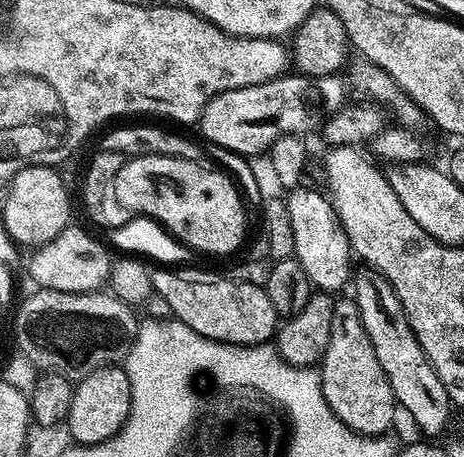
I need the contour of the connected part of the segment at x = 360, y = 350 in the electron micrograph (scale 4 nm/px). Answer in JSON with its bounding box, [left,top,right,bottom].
[319,299,399,437]

